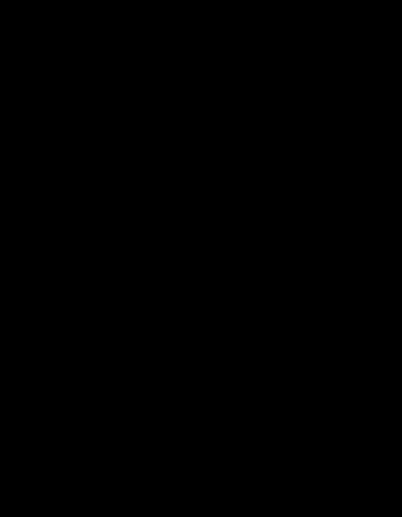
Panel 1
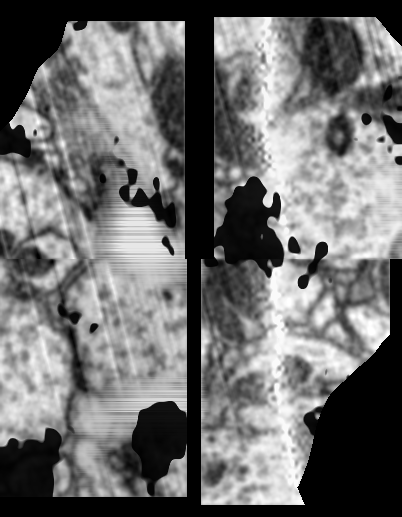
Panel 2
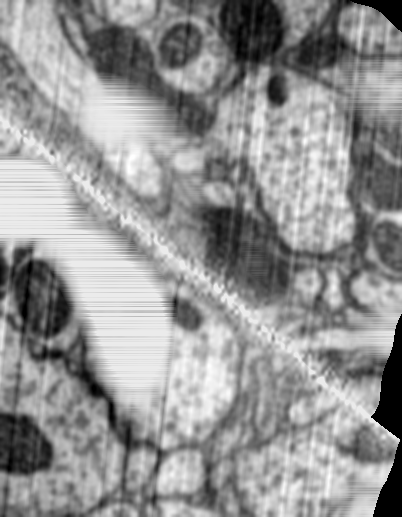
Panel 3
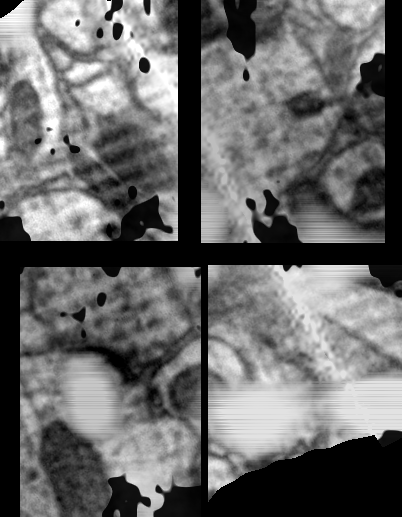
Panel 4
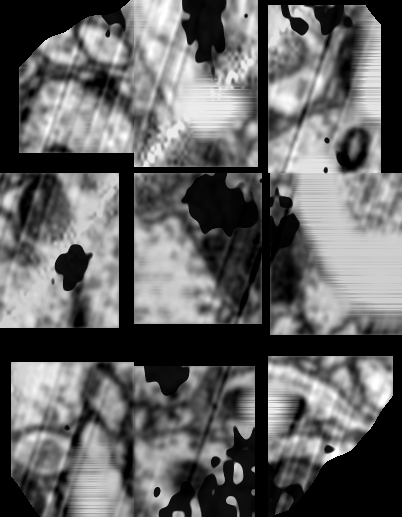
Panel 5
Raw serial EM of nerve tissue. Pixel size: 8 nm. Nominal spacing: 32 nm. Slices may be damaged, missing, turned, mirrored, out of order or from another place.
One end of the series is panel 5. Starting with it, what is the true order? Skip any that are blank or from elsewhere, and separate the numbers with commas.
5, 2, 4, 3

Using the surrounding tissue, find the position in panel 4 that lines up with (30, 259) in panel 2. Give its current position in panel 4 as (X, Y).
(187, 394)

